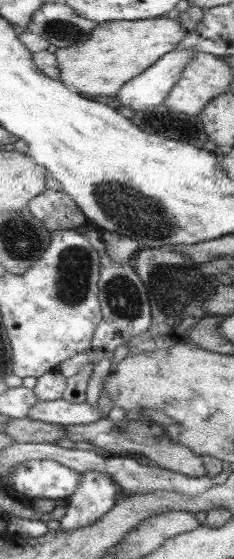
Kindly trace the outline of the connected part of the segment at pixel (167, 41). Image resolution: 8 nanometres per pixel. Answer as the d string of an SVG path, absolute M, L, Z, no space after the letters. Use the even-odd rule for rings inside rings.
M163 16L127 22L98 22L86 43L54 49L61 69L60 80L74 85L79 93L88 97L115 96L126 82L172 51L188 34L177 19Z

